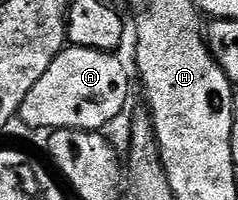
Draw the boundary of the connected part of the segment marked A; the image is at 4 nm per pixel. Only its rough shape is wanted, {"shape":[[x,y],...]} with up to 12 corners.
{"shape":[[66,46],[18,122],[102,132],[131,79],[118,54]]}

